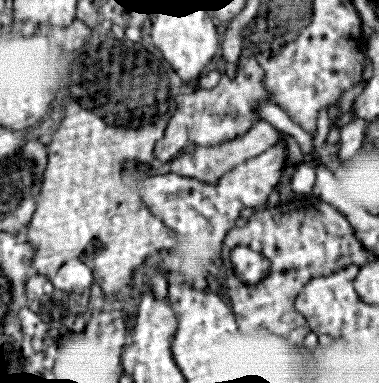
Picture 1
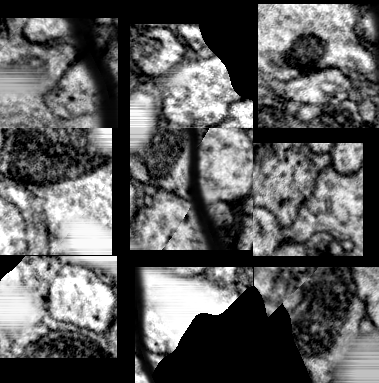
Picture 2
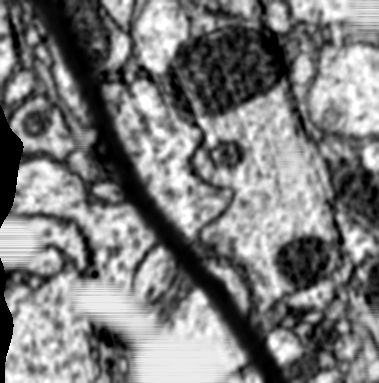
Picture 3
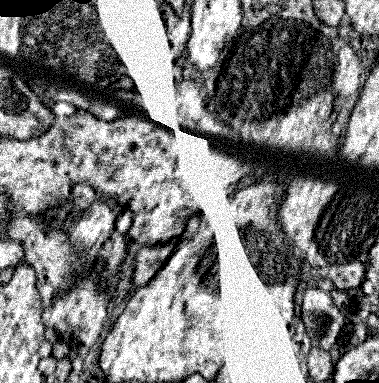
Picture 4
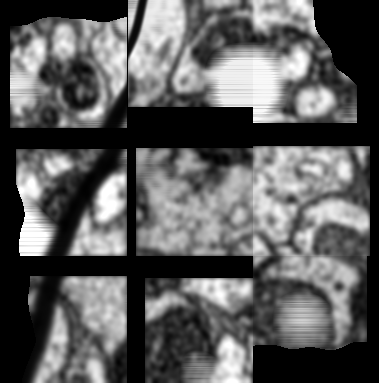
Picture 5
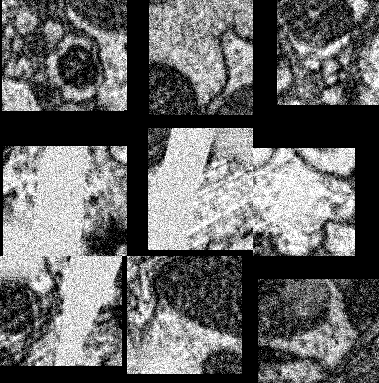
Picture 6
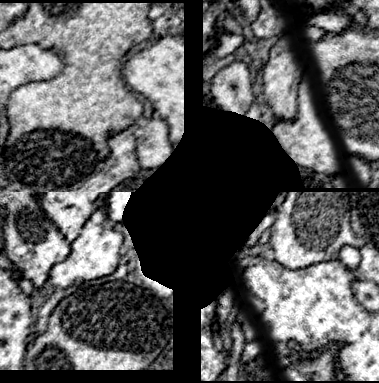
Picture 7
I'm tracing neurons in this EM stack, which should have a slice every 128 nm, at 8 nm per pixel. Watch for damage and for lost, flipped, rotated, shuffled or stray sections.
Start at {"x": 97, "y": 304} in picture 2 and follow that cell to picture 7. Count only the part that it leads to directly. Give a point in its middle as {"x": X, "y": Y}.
{"x": 93, "y": 253}

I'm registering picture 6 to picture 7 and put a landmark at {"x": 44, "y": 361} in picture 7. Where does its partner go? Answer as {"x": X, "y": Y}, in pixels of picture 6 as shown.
{"x": 235, "y": 366}

